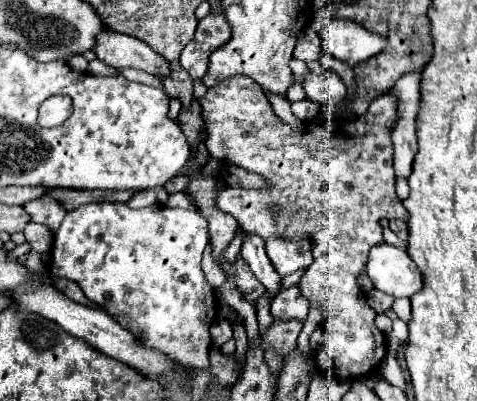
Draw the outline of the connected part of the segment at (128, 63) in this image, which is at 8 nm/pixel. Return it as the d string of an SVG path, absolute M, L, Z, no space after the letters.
M107 26L103 28L103 32L97 34L93 52L99 60L103 60L105 64L117 70L137 68L137 70L145 70L155 76L167 76L169 72L167 60L163 60L161 54L151 50L141 40L127 36L127 34L119 34Z

